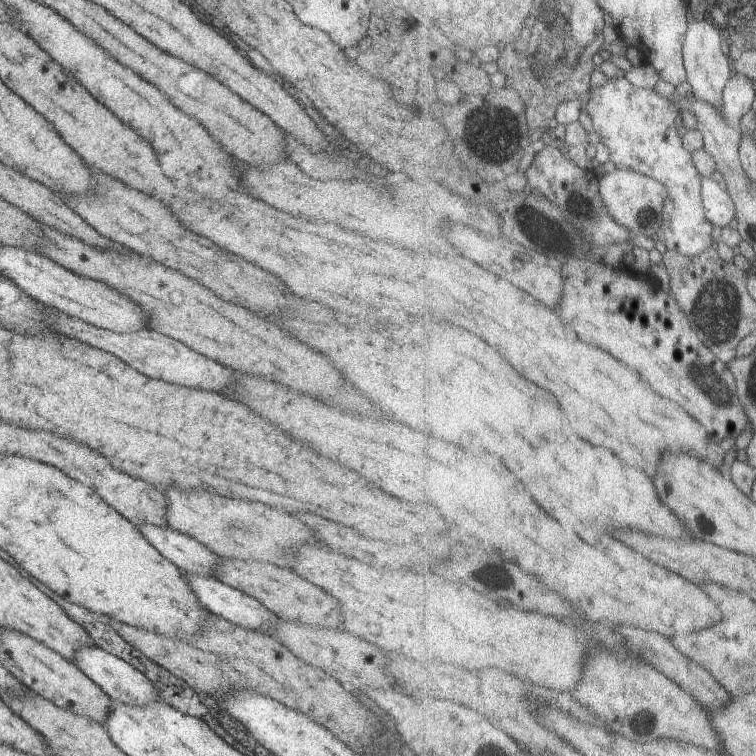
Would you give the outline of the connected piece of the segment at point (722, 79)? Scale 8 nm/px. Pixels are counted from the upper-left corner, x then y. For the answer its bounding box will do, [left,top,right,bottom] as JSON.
[685,21,735,114]

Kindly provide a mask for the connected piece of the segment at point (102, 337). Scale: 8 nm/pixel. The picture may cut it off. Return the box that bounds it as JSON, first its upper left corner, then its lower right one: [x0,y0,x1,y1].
[48,310,234,392]

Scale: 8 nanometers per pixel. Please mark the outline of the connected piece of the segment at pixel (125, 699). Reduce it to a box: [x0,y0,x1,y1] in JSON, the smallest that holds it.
[73,645,162,706]

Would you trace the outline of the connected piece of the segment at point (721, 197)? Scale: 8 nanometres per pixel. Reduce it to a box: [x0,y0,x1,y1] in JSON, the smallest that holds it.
[703,177,738,228]

